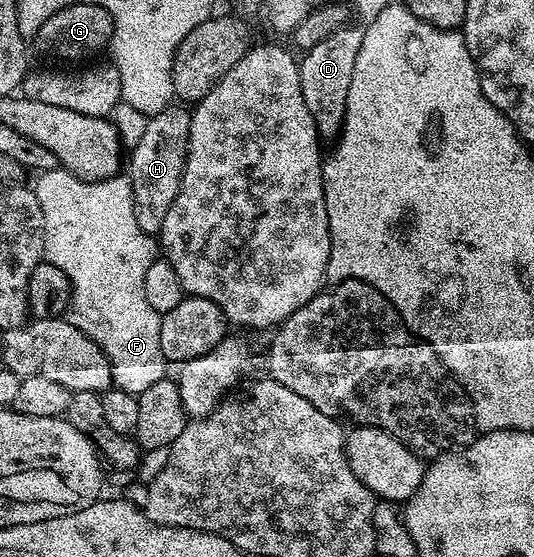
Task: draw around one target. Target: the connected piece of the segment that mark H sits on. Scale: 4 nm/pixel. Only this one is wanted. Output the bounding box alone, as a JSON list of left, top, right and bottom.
[128,105,191,236]

